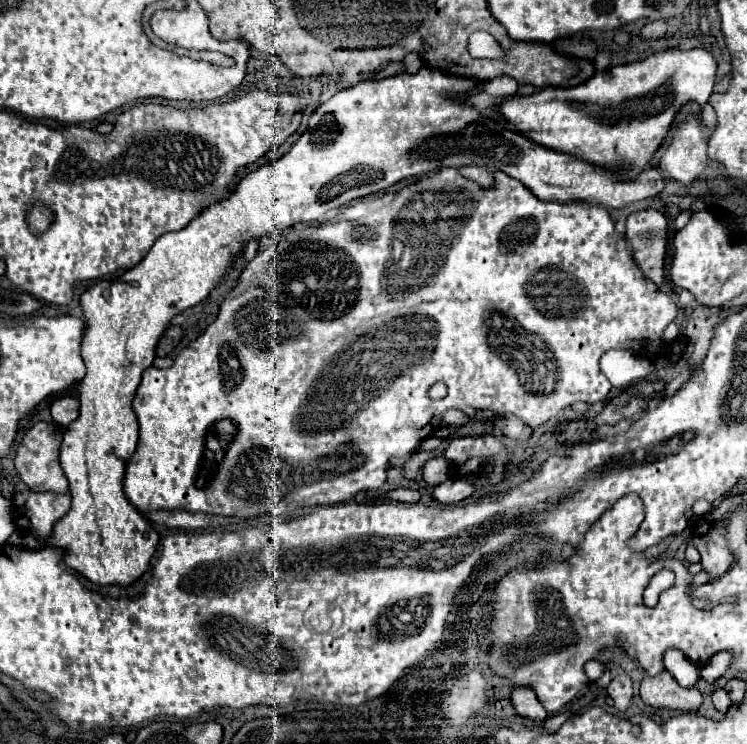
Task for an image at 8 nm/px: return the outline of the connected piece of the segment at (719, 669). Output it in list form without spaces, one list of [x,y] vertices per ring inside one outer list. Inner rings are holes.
[[[719,652],[717,656],[713,656],[713,660],[701,668],[701,678],[709,684],[719,680],[725,674],[727,666],[729,666],[729,660],[731,660],[729,656],[731,656],[729,652]]]

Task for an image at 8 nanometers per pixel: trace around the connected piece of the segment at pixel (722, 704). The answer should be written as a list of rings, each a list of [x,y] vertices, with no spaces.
[[[717,690],[713,694],[713,706],[715,706],[717,712],[727,712],[729,706],[731,706],[731,700],[729,700],[729,696],[723,690]]]

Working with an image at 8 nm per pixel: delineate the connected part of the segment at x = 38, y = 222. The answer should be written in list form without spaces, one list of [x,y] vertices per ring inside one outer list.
[[[35,204],[31,210],[29,210],[29,216],[27,216],[29,220],[33,220],[31,222],[31,230],[37,234],[37,232],[43,232],[43,230],[47,230],[49,228],[49,224],[51,224],[51,212],[49,212],[49,208],[45,208],[43,204]]]

